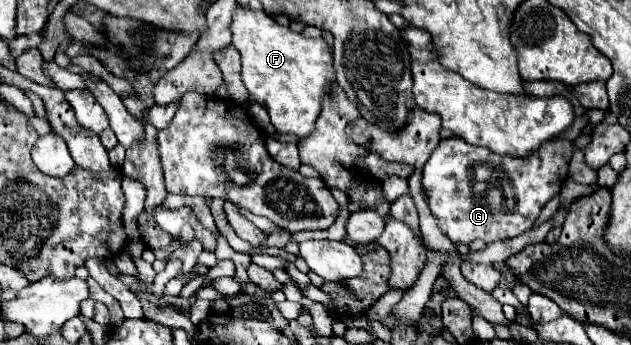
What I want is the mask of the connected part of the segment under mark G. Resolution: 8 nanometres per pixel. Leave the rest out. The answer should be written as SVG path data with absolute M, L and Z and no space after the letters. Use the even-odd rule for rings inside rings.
M450 138L450 140L442 140L438 144L438 148L434 150L424 165L422 171L425 171L425 174L422 186L428 196L430 210L434 212L434 216L438 216L438 224L440 224L442 232L446 232L446 236L450 240L454 240L454 244L470 244L472 240L478 240L478 238L484 240L486 244L498 242L498 240L508 240L508 238L520 236L522 232L532 228L532 224L536 222L536 218L538 218L540 210L546 206L546 202L554 194L560 192L560 186L566 180L568 162L570 162L572 152L574 152L574 144L570 140L554 140L552 144L546 144L546 148L542 148L542 152L534 152L534 156L530 156L530 160L514 160L512 156L498 156L498 154L490 152L488 148L472 146L462 138ZM494 176L508 178L510 186L506 186L506 182L498 182Z

